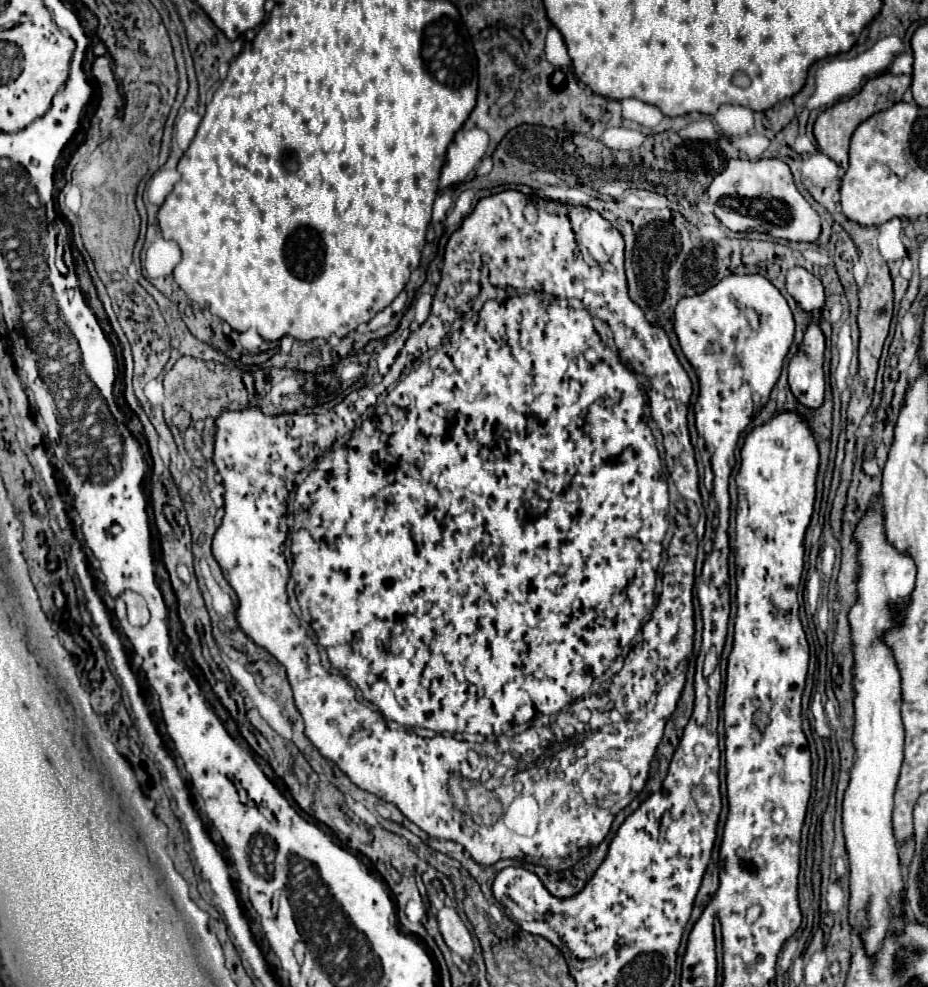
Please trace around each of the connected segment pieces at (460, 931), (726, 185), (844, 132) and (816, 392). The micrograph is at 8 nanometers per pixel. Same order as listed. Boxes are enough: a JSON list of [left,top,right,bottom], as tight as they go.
[[437,906,473,962],[707,158,821,242],[813,74,911,170],[789,346,825,406]]

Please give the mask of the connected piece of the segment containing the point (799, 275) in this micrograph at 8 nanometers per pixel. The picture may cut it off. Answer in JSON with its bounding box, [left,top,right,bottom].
[787,266,825,328]

